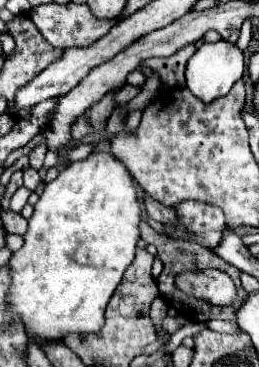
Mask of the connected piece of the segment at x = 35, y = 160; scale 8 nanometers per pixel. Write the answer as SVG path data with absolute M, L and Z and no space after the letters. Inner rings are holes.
M38 144L32 152L30 152L30 166L40 170L42 162L44 162L44 154L46 154L46 144Z

